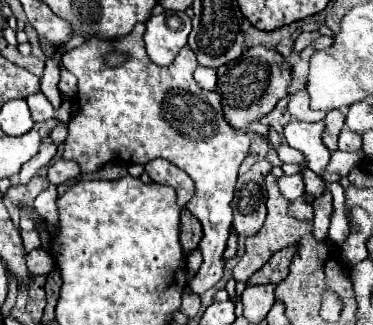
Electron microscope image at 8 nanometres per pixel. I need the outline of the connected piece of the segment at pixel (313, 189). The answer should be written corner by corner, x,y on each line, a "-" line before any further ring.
306,168
302,171
305,183
305,193
315,198
320,197
325,192
325,182
312,170

